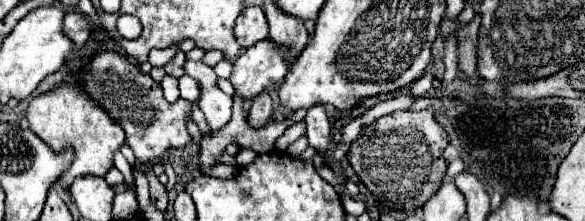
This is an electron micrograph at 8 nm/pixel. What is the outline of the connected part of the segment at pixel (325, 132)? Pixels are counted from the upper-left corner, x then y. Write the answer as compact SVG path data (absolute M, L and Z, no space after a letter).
M316 104L316 106L308 108L304 122L308 128L306 138L308 138L310 146L316 148L318 154L322 154L326 158L326 150L332 146L332 140L330 140L330 124L328 124L324 104Z

